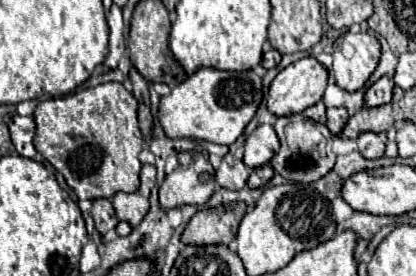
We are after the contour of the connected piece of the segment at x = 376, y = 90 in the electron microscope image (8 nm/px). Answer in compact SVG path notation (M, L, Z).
M390 76L376 80L364 94L364 106L374 108L374 106L388 104L392 100L392 88L394 88L394 80Z

